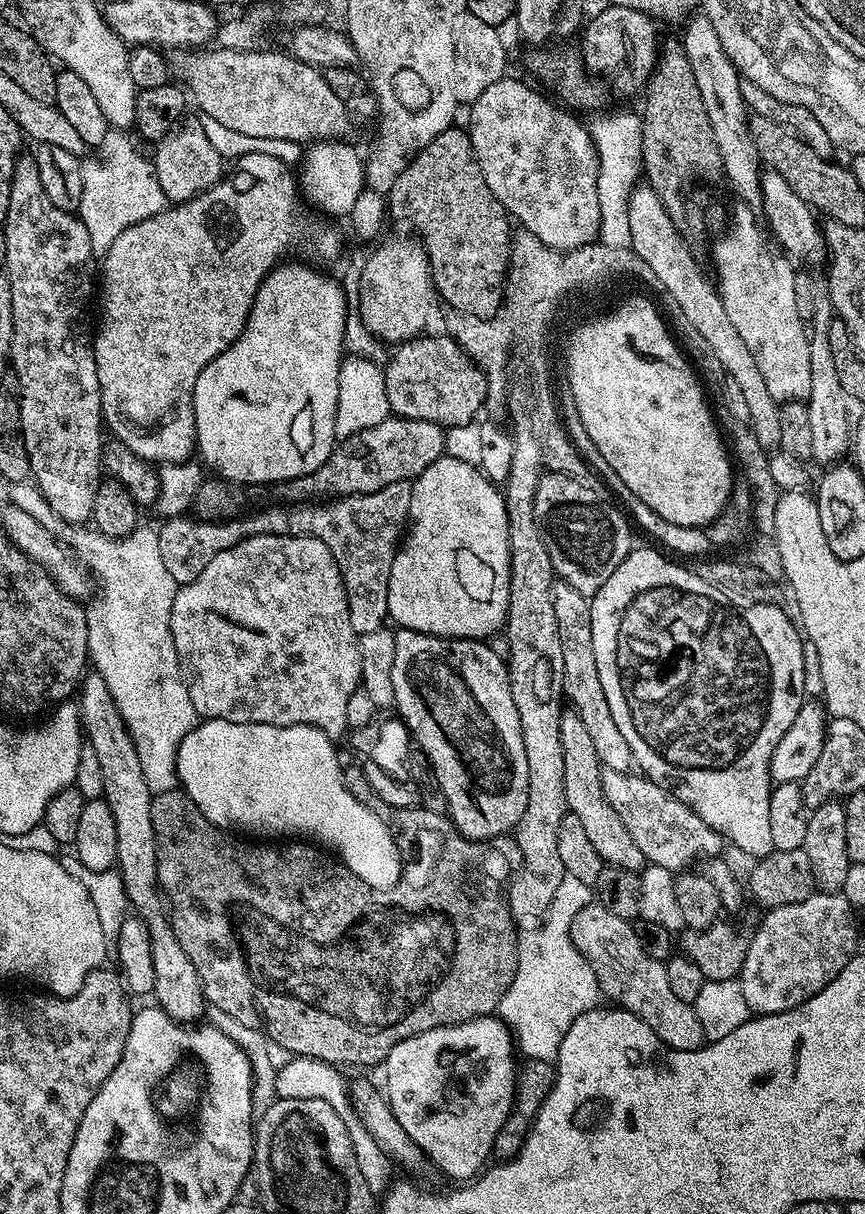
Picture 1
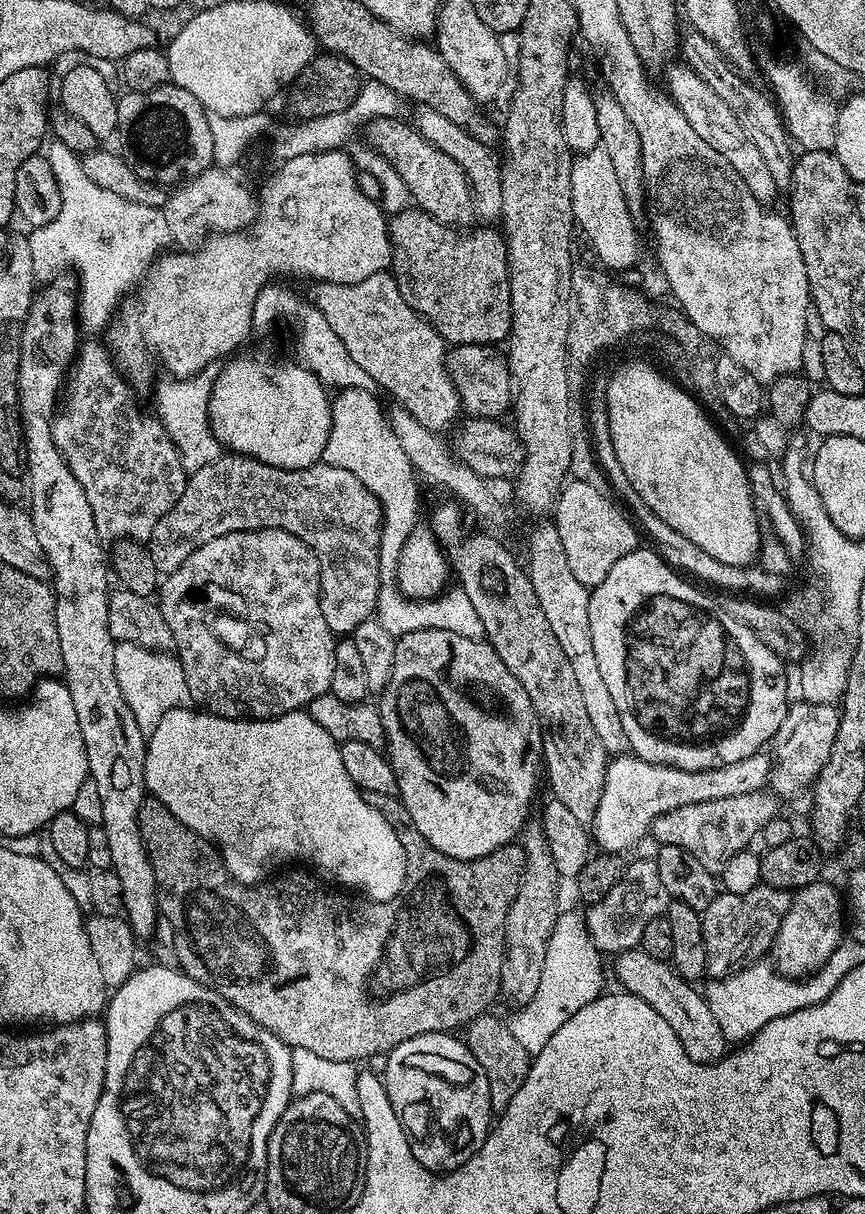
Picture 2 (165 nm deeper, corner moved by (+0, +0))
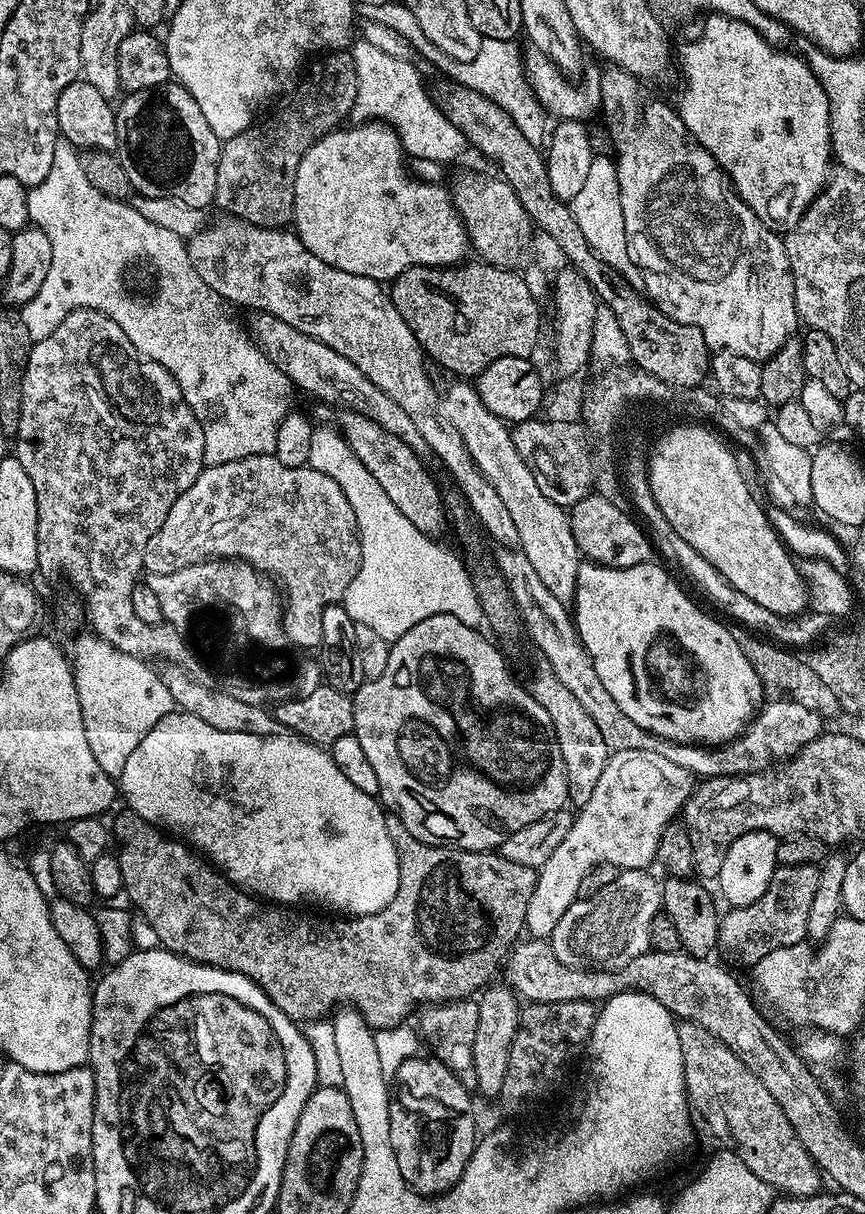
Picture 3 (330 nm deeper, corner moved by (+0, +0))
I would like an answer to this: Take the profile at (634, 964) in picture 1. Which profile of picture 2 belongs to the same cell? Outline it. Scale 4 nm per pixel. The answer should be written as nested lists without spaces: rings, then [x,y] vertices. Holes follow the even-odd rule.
[[[633,950],[621,952],[615,957],[616,980],[623,991],[634,994],[646,1002],[653,1010],[658,1010],[662,1018],[674,1034],[678,1034],[678,1042],[682,1042],[682,1050],[690,1054],[696,1064],[715,1064],[726,1055],[726,1041],[714,1013],[704,1000],[704,993],[699,987],[693,986],[689,981],[683,980],[672,969],[671,963],[650,958],[650,954]]]

